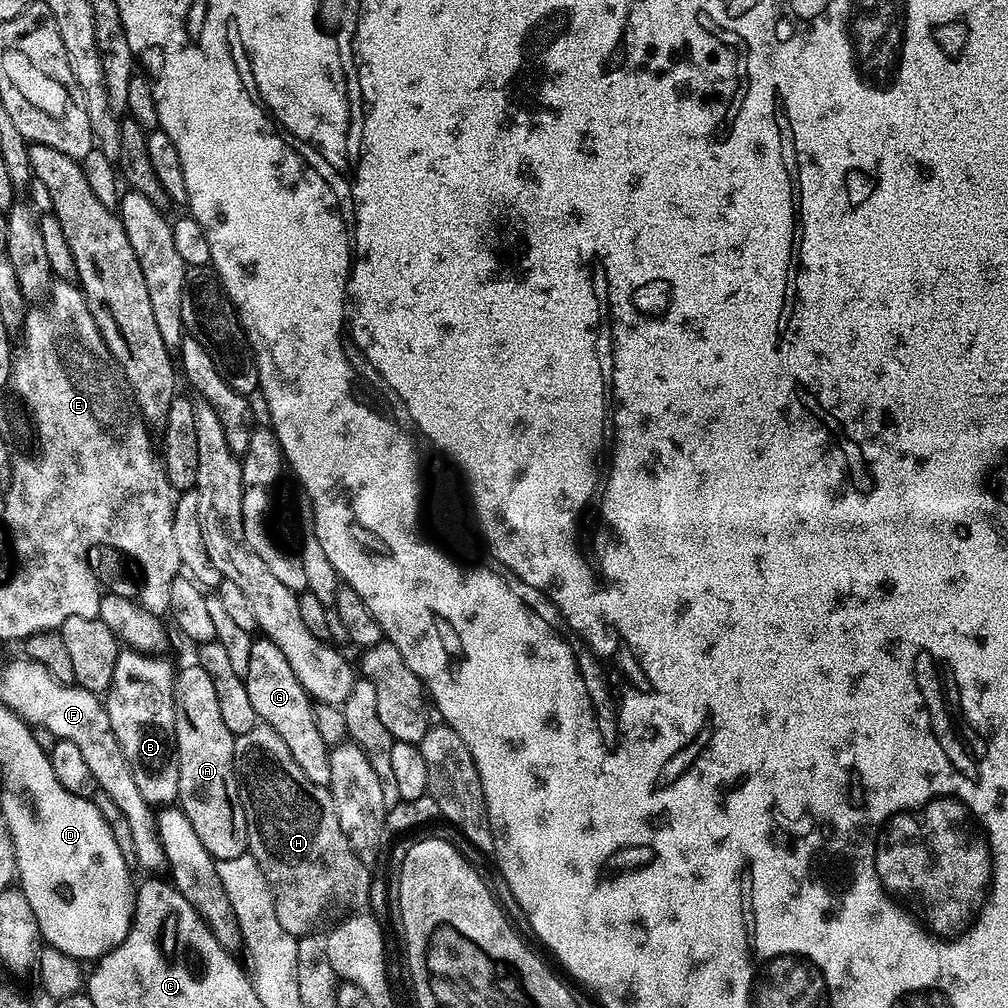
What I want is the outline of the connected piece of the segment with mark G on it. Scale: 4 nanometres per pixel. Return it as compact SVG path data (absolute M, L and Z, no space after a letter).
M267 638L253 639L250 646L250 666L244 675L246 694L250 694L250 702L254 705L256 719L270 727L286 742L290 754L294 754L294 762L302 766L306 778L310 782L328 785L330 782L330 745L322 742L322 734L318 734L316 709L308 692L298 682L294 670L290 670L290 662L286 662L286 654Z

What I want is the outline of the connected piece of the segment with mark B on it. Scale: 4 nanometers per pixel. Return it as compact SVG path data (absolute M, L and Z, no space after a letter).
M121 651L118 662L114 666L114 678L106 693L104 708L110 714L110 726L114 730L114 738L118 738L118 746L122 746L122 754L126 754L130 774L134 774L134 783L138 785L142 798L146 798L146 802L153 806L172 806L178 800L178 750L174 702L176 672L170 661L159 660L158 656L147 651Z

